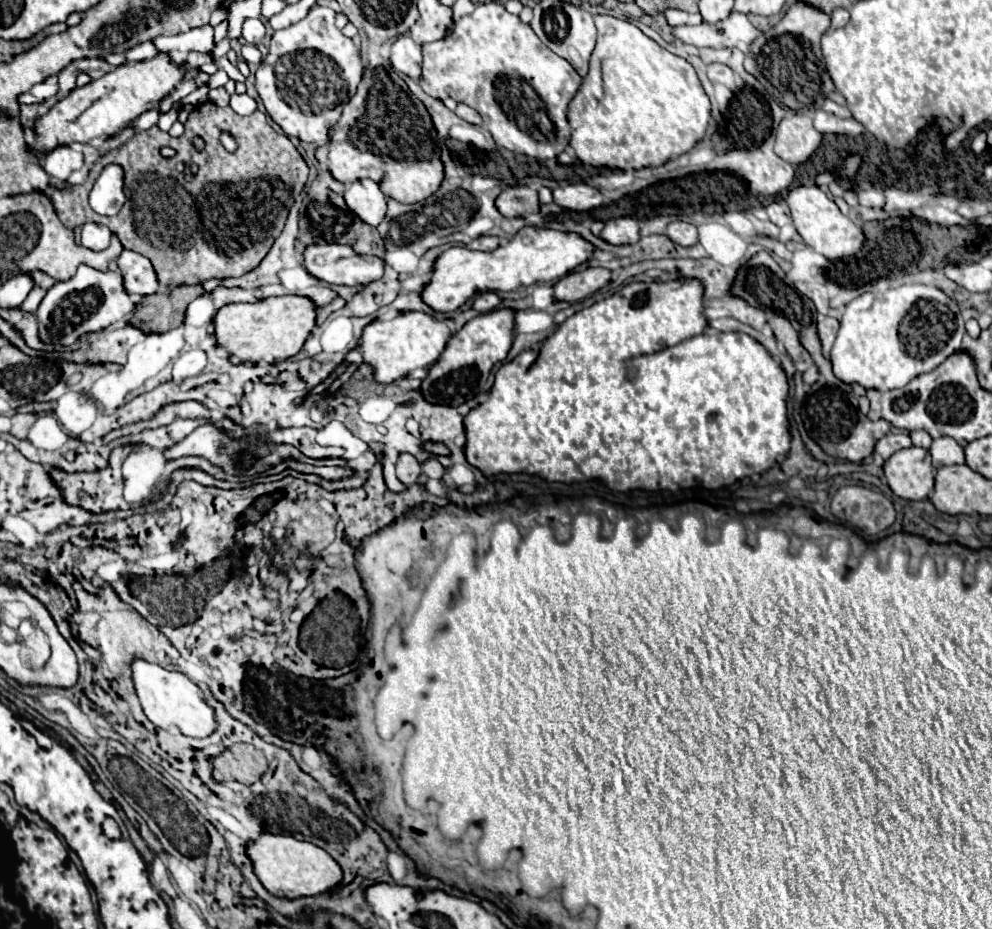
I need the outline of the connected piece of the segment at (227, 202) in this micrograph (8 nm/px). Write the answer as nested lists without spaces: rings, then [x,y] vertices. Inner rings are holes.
[[[206,101],[196,105],[190,113],[184,135],[170,137],[158,127],[136,133],[122,147],[100,157],[100,163],[92,167],[84,187],[76,187],[70,193],[46,191],[46,195],[52,199],[54,209],[66,227],[74,229],[88,221],[108,225],[126,249],[138,251],[152,261],[160,285],[178,287],[204,283],[212,277],[240,277],[258,267],[278,233],[284,229],[288,209],[294,203],[294,191],[298,189],[300,193],[306,181],[308,165],[300,151],[286,135],[276,133],[268,125],[264,113],[254,111],[252,115],[242,117],[230,105],[218,107],[212,101]],[[220,131],[228,131],[236,137],[240,143],[236,153],[228,153],[220,147]],[[196,135],[206,139],[206,149],[202,153],[192,149],[192,139]],[[162,145],[174,147],[178,155],[172,159],[160,157],[158,149]],[[110,161],[124,165],[128,171],[126,181],[132,183],[120,213],[114,217],[102,217],[90,209],[88,193],[100,167]],[[148,175],[156,179],[146,181],[144,177]],[[182,189],[192,199],[182,199]],[[136,199],[144,199],[144,229],[136,225]],[[220,211],[224,211],[224,217]]]

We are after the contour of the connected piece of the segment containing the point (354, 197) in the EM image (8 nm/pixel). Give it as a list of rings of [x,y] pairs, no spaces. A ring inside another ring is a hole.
[[[358,179],[346,185],[344,199],[348,207],[368,225],[376,227],[382,223],[382,217],[386,217],[386,195],[372,179]]]

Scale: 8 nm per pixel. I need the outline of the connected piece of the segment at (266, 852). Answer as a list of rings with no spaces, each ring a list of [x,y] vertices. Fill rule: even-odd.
[[[262,833],[258,841],[248,845],[246,853],[254,863],[254,873],[260,879],[260,883],[266,887],[268,893],[278,897],[296,899],[304,895],[328,893],[328,891],[334,891],[344,877],[340,865],[324,849],[286,835]]]

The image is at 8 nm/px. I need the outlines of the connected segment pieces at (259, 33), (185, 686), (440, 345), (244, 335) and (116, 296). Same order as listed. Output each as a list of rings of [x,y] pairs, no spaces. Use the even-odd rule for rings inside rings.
[[[246,19],[242,25],[242,37],[246,39],[246,43],[258,45],[262,43],[262,39],[266,37],[266,27],[260,19]]]
[[[142,659],[132,661],[132,681],[136,687],[136,695],[144,709],[144,715],[160,729],[170,729],[176,725],[188,737],[206,737],[216,729],[214,711],[204,703],[200,689],[182,673],[166,671],[156,663],[148,663]]]
[[[406,311],[390,321],[372,321],[364,327],[360,349],[364,353],[364,361],[374,365],[374,379],[382,385],[392,383],[400,377],[406,377],[406,373],[418,369],[418,367],[430,367],[438,357],[442,355],[448,339],[450,329],[444,321],[438,321],[436,317],[424,313],[424,311]]]
[[[300,295],[268,297],[256,303],[232,303],[216,313],[214,325],[218,345],[228,349],[236,359],[244,363],[276,363],[302,349],[304,341],[316,327],[316,305],[310,297]]]
[[[80,265],[76,275],[68,281],[56,283],[42,299],[36,317],[40,327],[40,337],[44,343],[72,345],[80,335],[90,331],[106,329],[118,321],[126,323],[134,317],[136,301],[124,287],[124,277],[120,271],[100,271],[88,265]]]

